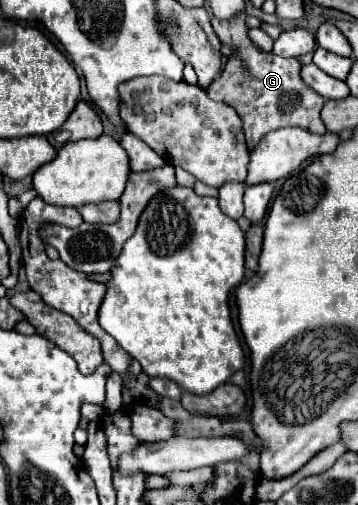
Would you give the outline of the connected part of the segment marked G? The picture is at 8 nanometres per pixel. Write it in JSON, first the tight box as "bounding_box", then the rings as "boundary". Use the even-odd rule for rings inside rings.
{"bounding_box":[207,17,327,149],"boundary":[[[211,17],[211,24],[217,37],[223,43],[231,43],[239,53],[233,59],[229,59],[225,69],[213,79],[213,83],[207,89],[207,95],[213,101],[223,101],[237,111],[245,127],[245,141],[249,149],[253,149],[269,131],[281,129],[281,127],[299,125],[319,135],[327,131],[319,117],[321,107],[325,105],[325,99],[317,91],[307,87],[307,83],[303,83],[301,79],[303,65],[299,59],[285,59],[275,53],[269,53],[269,55],[261,53],[248,37],[245,19],[233,19],[227,23]]]}

